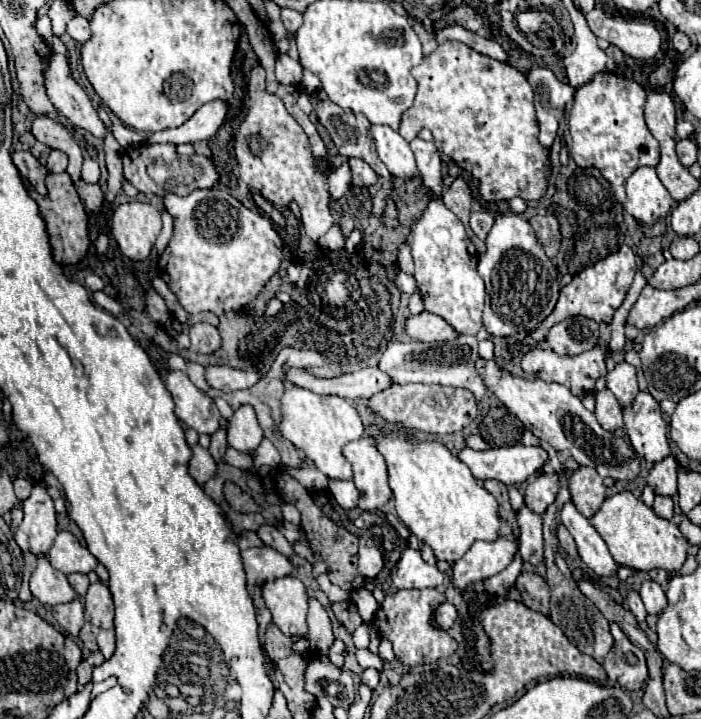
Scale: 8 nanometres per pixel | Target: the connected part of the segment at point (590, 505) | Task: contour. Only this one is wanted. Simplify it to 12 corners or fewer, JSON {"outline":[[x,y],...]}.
{"outline":[[578,468],[568,480],[572,504],[586,518],[606,500],[594,468]]}

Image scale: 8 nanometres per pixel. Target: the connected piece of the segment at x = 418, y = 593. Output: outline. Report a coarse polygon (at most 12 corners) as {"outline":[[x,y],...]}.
{"outline":[[436,588],[386,596],[372,622],[404,666],[446,660],[458,642],[432,624]]}

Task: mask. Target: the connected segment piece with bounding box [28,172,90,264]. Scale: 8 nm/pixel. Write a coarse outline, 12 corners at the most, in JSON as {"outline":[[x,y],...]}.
{"outline":[[66,172],[48,174],[48,196],[28,186],[46,222],[54,260],[86,256],[88,216]]}

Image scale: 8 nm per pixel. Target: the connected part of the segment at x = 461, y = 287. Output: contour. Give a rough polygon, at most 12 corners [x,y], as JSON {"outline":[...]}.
{"outline":[[410,142],[434,194],[410,236],[424,310],[478,334],[478,252],[442,204],[442,160]]}

